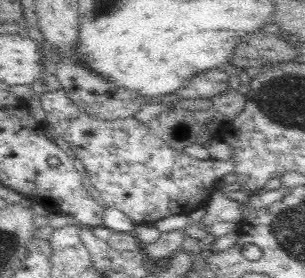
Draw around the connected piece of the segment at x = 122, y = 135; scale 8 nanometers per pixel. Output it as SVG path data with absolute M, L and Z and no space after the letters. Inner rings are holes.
M62 89L42 93L39 101L46 113L45 123L54 129L56 136L63 137L69 143L76 158L83 162L97 196L103 198L109 208L118 209L138 226L151 226L171 215L189 215L199 207L205 207L216 190L215 183L223 176L235 173L233 160L218 161L210 158L203 161L189 157L181 150L173 150L162 139L153 135L145 123L134 117L109 121L95 119L73 105Z

